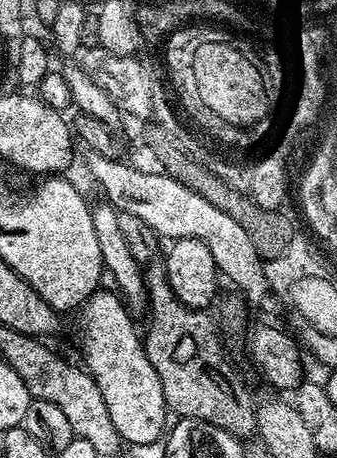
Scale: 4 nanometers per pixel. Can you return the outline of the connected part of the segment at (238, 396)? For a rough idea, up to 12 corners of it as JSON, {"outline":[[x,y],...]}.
{"outline":[[169,286],[147,298],[143,345],[177,418],[257,432],[213,322]]}

